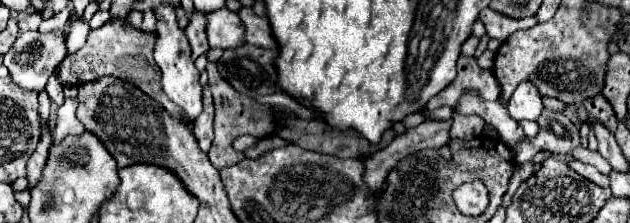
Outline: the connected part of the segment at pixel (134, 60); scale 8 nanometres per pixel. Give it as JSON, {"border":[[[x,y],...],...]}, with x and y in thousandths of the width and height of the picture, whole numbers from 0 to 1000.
{"border":[[[171,90],[159,126],[143,135],[137,197],[95,287],[92,359],[102,386],[124,386],[124,377],[156,359],[162,341],[184,341],[190,359],[203,359],[206,377],[216,377],[216,395],[241,430],[251,466],[257,466],[267,502],[273,502],[273,520],[302,556],[292,529],[289,493],[273,448],[267,448],[267,430],[254,404],[254,314],[248,305],[248,278],[241,260],[244,197],[248,197],[248,161],[241,143],[225,143],[213,126],[203,90]]]}

